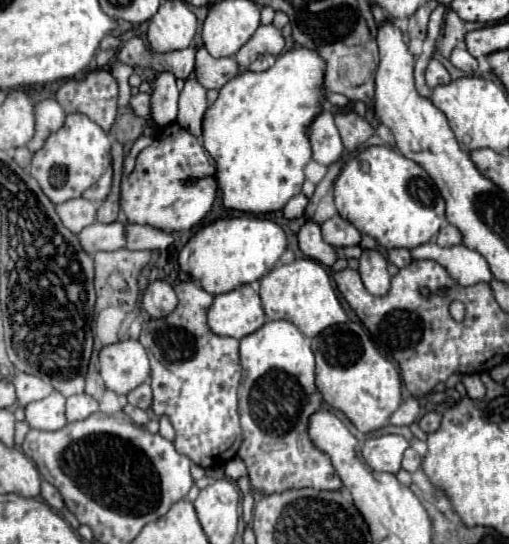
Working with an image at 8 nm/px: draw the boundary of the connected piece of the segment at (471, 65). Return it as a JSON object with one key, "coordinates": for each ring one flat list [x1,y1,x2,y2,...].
{"coordinates":[[453,49,449,61,451,61,457,69,461,69,461,71,465,71,465,73,475,73,475,71,477,71,477,59,471,57,471,53,465,51,465,49]]}

